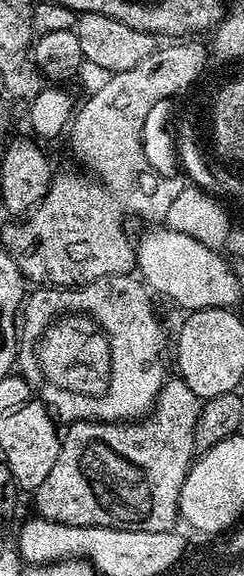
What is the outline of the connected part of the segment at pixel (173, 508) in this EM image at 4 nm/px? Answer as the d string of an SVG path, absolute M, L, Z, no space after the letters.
M179 376L166 377L148 414L127 422L74 422L64 431L59 460L35 491L36 513L68 526L106 526L135 532L167 532L179 522L183 480L195 461L195 420L203 399Z

